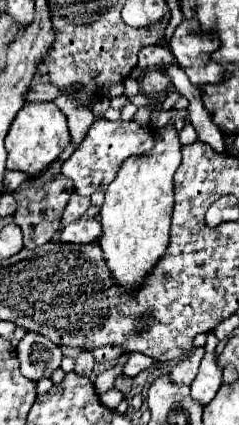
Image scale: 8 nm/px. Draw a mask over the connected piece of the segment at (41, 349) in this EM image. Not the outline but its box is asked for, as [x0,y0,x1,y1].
[17,333,63,381]

